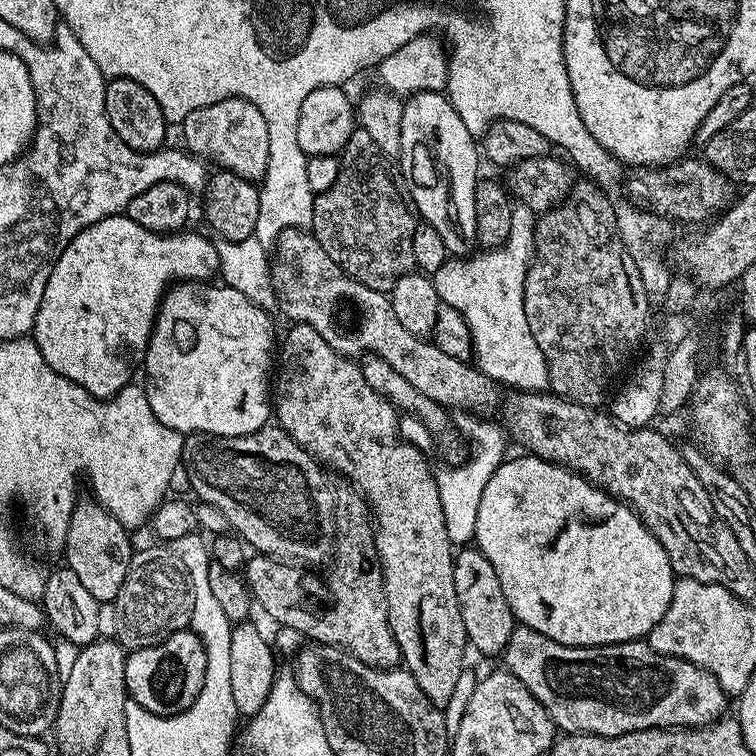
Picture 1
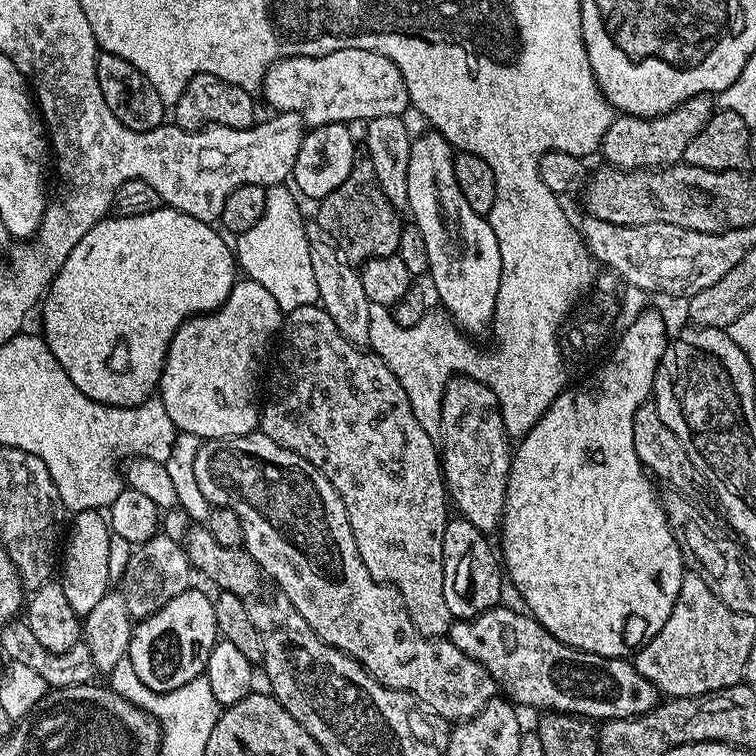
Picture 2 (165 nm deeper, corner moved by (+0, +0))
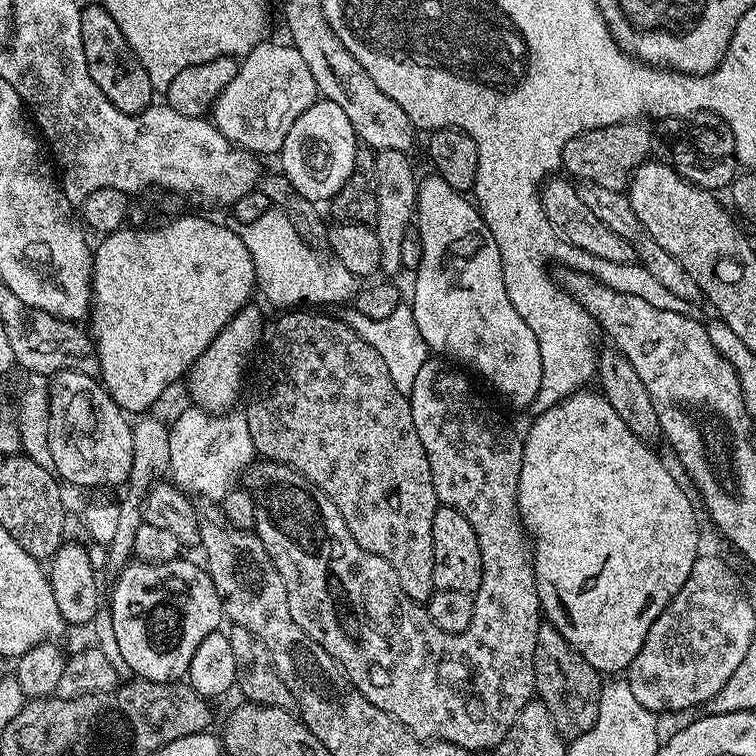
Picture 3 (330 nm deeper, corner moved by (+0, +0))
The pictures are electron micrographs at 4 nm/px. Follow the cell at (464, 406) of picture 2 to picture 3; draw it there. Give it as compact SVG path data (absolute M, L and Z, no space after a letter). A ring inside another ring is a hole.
M427 359L414 377L410 399L412 413L414 414L414 430L418 430L418 438L422 438L422 446L426 450L426 458L430 462L436 499L441 505L458 510L462 514L462 518L466 518L466 522L470 522L470 526L474 526L474 534L478 538L478 550L482 550L484 577L480 583L480 589L474 594L472 621L464 632L447 632L436 625L430 618L427 607L417 604L415 600L410 598L410 594L406 594L406 590L402 590L402 582L398 582L398 574L394 570L394 566L390 566L390 562L386 562L386 558L373 556L371 552L367 552L362 546L358 546L358 542L354 542L350 530L346 530L346 522L342 522L342 514L338 510L338 506L334 506L334 502L330 502L330 498L326 498L326 494L322 494L322 490L318 490L318 486L314 486L314 482L310 482L296 468L292 468L288 464L280 464L276 460L260 458L244 468L242 484L252 496L252 501L256 507L254 531L259 536L262 546L266 546L266 554L270 554L278 574L282 574L282 582L286 582L286 602L290 602L290 618L294 618L294 622L298 622L298 626L302 626L302 630L308 637L314 642L318 642L318 646L322 646L322 650L326 650L326 654L330 654L330 658L336 660L340 669L352 681L352 685L370 702L374 702L374 706L378 706L378 710L386 710L386 714L390 714L395 720L402 722L407 728L411 728L412 733L425 742L453 744L472 753L478 751L479 748L495 749L500 739L506 734L506 730L510 730L510 726L514 726L514 718L518 718L522 706L526 706L533 700L536 690L534 646L542 623L542 613L540 599L538 598L538 586L532 569L530 544L526 539L524 526L520 523L520 507L518 506L518 482L520 481L522 454L524 453L521 433L516 433L492 409L491 402L482 393L476 392L475 386L459 370L461 371L459 367L449 363L447 359Z

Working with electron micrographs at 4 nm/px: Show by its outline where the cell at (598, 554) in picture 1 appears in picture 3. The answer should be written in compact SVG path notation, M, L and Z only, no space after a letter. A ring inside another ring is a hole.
M581 390L572 396L567 396L562 402L558 402L550 410L539 413L535 417L528 436L523 437L524 453L522 454L522 470L518 482L518 506L520 507L520 523L524 531L530 537L530 555L532 557L532 569L538 586L538 598L543 619L553 624L594 666L597 672L607 674L623 673L634 662L634 658L642 650L642 642L646 642L646 634L650 634L650 626L654 626L654 618L666 610L666 606L682 590L682 582L690 578L690 570L694 566L696 557L701 555L700 528L696 525L696 508L692 505L690 497L684 493L684 488L672 477L672 472L651 452L649 445L634 435L623 422L622 418L611 406L607 398L599 391L588 392Z

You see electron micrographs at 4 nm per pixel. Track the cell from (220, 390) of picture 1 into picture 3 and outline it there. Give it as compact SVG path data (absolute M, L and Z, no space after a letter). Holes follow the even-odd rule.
M245 306L238 315L227 324L206 346L204 353L194 362L191 372L186 377L188 394L195 407L213 414L224 414L236 400L240 383L244 380L244 367L252 356L252 351L261 344L266 336L264 316L253 306Z

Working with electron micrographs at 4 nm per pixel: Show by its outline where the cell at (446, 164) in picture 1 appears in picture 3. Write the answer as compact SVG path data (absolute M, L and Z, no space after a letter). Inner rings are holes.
M429 174L425 180L423 177L419 181L416 190L414 224L422 234L422 262L414 272L416 285L412 288L410 305L422 338L433 353L461 365L469 364L510 403L527 409L538 394L538 386L542 386L542 354L538 350L534 330L522 322L522 314L514 310L506 294L498 242L494 242L494 234L490 234L490 226L486 226L480 209L465 193L454 190L454 186L449 186L441 176Z

